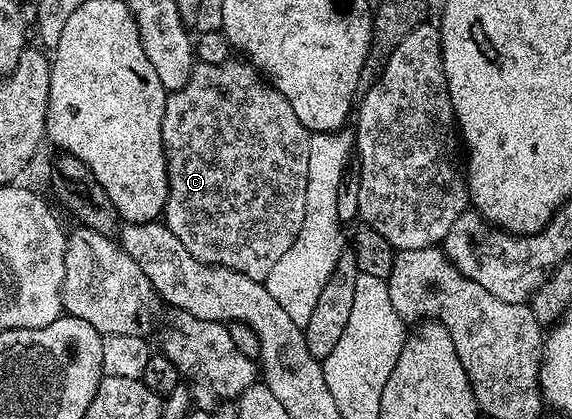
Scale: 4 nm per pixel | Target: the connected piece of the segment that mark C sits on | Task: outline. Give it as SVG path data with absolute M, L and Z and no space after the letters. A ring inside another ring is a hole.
M229 59L226 63L196 63L185 86L168 94L166 111L162 115L162 143L168 160L168 198L164 204L162 221L170 231L174 231L174 235L178 235L178 239L182 239L182 247L186 247L186 251L190 251L190 255L200 261L205 261L208 265L221 265L242 275L250 275L250 279L255 281L263 281L270 275L270 267L274 267L274 263L284 261L286 251L290 251L290 243L294 243L294 239L298 239L298 231L302 231L302 219L306 219L310 134L302 119L294 115L294 107L286 103L286 99L277 89L251 64L236 60Z

